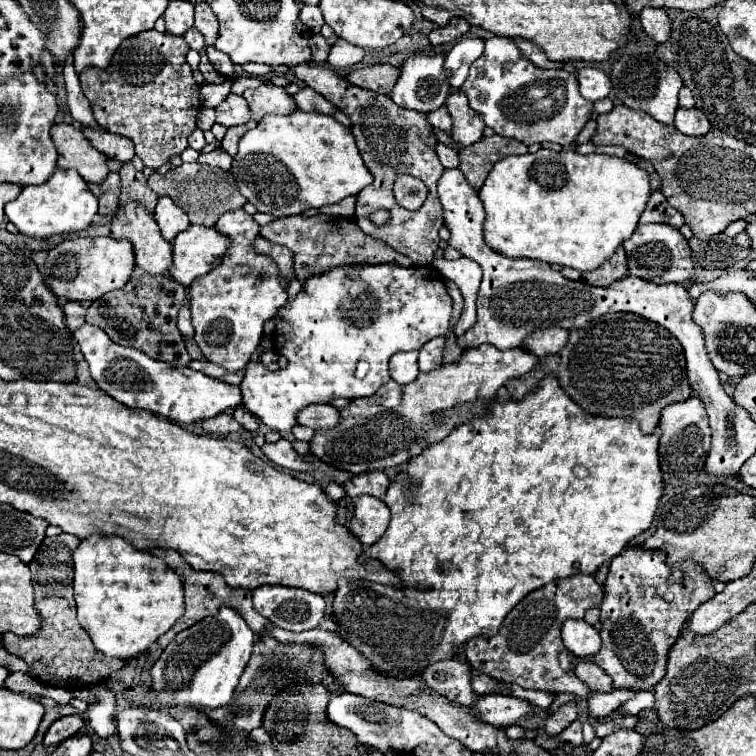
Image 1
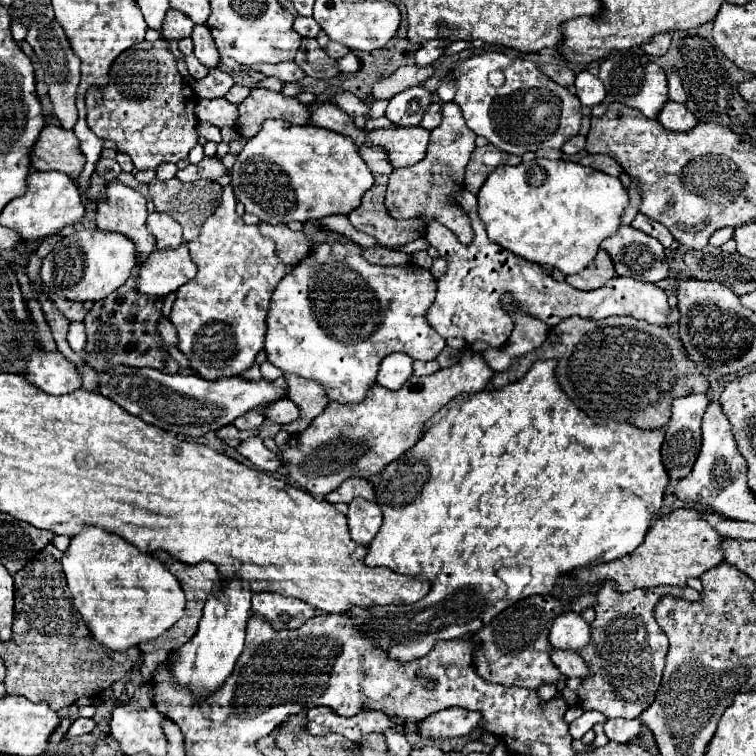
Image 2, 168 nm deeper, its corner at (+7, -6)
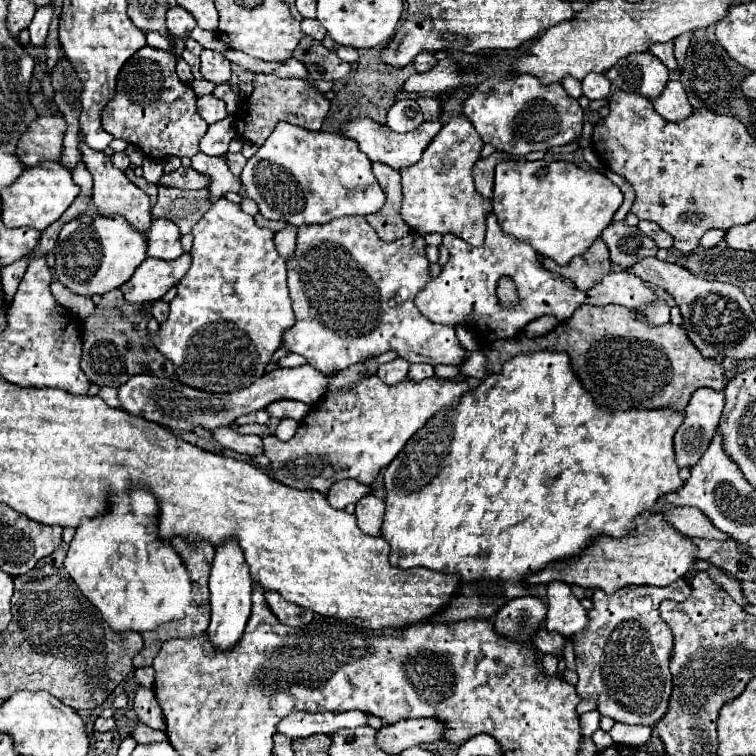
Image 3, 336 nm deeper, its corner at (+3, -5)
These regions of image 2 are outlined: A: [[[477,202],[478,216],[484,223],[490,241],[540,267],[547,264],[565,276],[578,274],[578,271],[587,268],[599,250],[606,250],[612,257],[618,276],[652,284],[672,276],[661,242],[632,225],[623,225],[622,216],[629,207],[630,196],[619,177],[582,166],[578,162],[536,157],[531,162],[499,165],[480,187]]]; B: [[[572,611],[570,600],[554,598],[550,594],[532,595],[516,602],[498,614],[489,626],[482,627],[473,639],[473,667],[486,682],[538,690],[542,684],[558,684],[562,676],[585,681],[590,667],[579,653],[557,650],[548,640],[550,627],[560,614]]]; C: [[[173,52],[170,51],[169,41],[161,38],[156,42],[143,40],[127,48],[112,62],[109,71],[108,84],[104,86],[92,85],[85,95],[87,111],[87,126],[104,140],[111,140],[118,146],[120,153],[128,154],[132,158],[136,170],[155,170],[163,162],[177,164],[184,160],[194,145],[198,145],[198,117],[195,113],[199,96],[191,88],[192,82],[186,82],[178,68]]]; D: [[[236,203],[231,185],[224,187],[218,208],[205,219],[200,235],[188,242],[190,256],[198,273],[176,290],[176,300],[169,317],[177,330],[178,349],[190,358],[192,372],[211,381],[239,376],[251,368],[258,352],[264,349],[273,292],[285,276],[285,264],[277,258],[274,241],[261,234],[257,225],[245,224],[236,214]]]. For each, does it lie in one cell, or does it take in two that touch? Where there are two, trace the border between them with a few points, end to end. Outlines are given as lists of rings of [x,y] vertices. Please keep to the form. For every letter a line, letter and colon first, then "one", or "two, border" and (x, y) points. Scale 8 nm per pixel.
A: two, border (623, 225), (601, 243), (601, 249)
B: two, border (553, 648), (549, 654), (550, 660), (563, 675)
C: one
D: one

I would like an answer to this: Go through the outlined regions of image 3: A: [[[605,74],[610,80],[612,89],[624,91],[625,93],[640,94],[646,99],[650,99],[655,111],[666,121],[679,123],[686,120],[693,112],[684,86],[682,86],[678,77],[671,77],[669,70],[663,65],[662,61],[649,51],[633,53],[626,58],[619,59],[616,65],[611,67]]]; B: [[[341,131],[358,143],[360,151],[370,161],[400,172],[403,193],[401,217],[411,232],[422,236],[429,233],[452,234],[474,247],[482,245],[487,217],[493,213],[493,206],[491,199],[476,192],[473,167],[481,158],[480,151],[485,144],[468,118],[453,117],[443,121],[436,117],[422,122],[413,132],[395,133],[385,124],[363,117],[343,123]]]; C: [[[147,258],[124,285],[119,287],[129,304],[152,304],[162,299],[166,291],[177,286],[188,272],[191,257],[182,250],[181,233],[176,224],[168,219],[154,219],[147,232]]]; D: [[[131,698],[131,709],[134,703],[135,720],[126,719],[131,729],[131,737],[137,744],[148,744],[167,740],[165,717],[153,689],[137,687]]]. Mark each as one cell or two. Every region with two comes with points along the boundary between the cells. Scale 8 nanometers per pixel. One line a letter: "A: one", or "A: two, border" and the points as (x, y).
A: two, border (670, 76), (662, 91), (650, 99)
B: two, border (444, 121), (425, 147), (421, 157), (412, 164), (404, 166), (399, 171)
C: two, border (185, 252), (172, 260), (147, 256)
D: two, border (135, 720), (137, 719), (151, 728), (164, 732)

